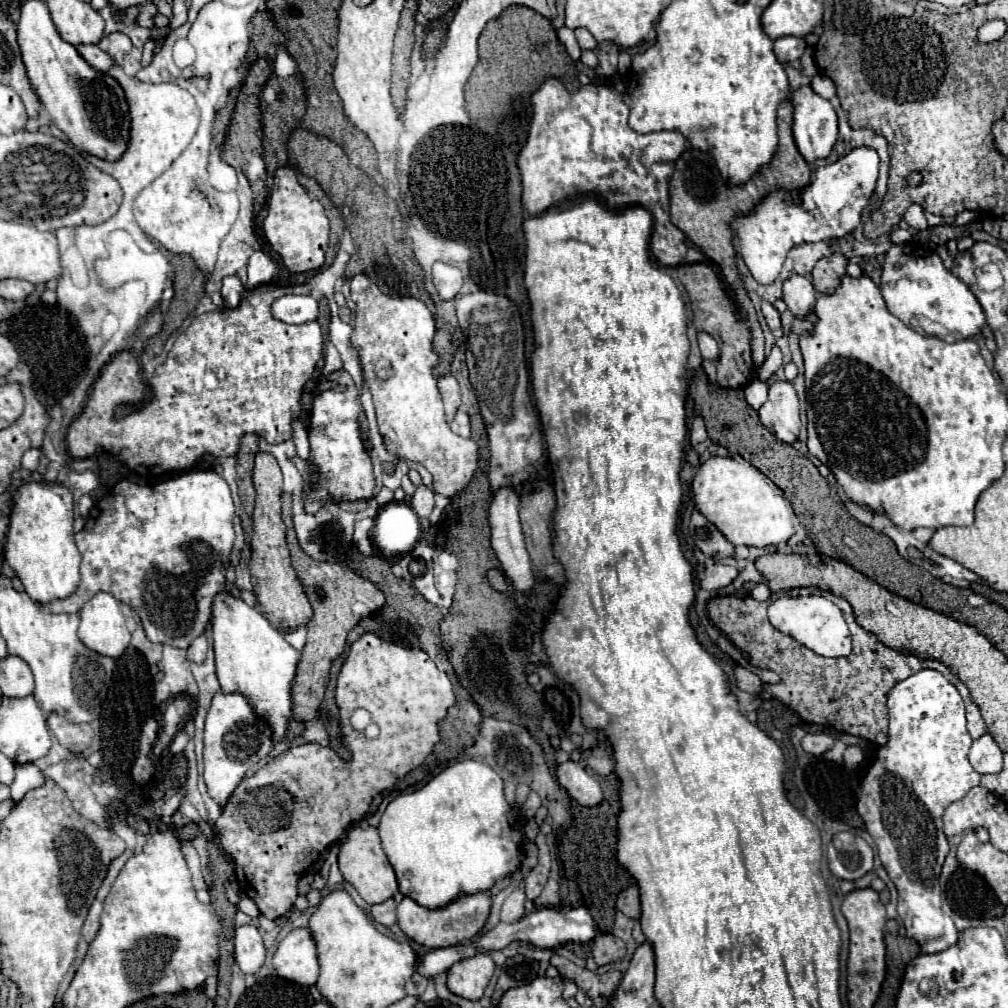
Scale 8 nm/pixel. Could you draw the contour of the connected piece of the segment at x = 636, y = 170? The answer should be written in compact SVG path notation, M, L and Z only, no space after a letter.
M550 77L546 83L532 95L532 125L528 131L526 145L518 153L518 169L522 175L522 207L530 215L538 215L552 207L558 201L564 201L570 195L592 193L608 209L622 209L630 205L642 205L654 215L654 229L650 239L650 249L654 257L668 267L678 267L686 257L686 237L684 233L670 223L668 215L668 179L674 171L674 163L686 147L686 137L680 131L658 131L658 133L636 133L628 125L630 107L624 101L624 95L612 85L594 85L588 83L576 93L568 93L564 85Z

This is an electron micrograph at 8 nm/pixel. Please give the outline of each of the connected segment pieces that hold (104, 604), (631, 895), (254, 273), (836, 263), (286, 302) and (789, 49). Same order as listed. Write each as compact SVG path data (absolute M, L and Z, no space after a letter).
M96 593L80 611L78 637L100 655L120 657L132 639L122 615L122 603L110 593Z
M630 885L626 891L622 891L622 893L618 895L616 907L618 907L624 915L638 919L638 917L640 917L640 891L638 891L638 885Z
M262 251L252 253L252 257L248 261L248 289L268 283L272 279L274 271L276 271L276 265L266 253L262 253Z
M834 253L828 259L820 259L812 271L812 285L822 295L832 295L846 275L848 259L842 253Z
M284 295L272 303L272 317L290 325L314 321L318 317L318 303L310 295Z
M780 37L774 41L774 55L780 63L790 63L800 59L806 49L806 41L802 37Z

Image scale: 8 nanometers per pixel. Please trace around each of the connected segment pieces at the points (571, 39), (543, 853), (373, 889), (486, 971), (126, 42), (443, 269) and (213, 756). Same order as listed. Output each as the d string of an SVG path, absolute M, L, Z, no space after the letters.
M568 27L558 29L558 39L560 39L560 43L566 47L566 51L568 51L568 55L570 55L572 59L580 59L580 47L578 47L578 41L576 41L572 29L568 29Z
M538 833L536 839L534 839L540 855L538 855L538 865L530 871L530 875L526 877L526 899L528 901L534 901L544 885L546 885L546 879L548 879L548 871L550 871L550 849L548 849L548 843L546 843L546 835L544 833Z
M352 827L348 831L348 837L346 837L344 845L340 847L338 863L340 863L340 871L342 871L344 879L360 893L360 897L368 905L384 903L386 899L390 899L398 893L396 875L394 875L394 869L384 855L382 847L380 847L380 837L378 837L376 827L364 827L364 829L362 827Z
M488 953L454 963L448 971L448 989L464 999L480 999L494 973L494 961Z
M112 33L102 37L102 41L98 43L100 49L106 49L106 53L114 59L116 65L122 65L124 57L132 51L132 43L124 33Z
M436 263L432 267L432 283L442 299L454 299L462 287L462 273L458 267L448 263Z
M218 691L206 715L204 731L204 781L210 797L218 803L226 803L232 791L244 779L246 769L264 759L272 749L272 727L252 709L248 697L242 693Z

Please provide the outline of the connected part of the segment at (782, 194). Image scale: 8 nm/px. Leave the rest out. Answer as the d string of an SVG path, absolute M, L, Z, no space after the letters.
M870 147L852 149L836 163L818 167L810 183L800 189L776 189L764 195L748 213L732 219L738 253L748 271L760 285L770 285L786 261L792 247L802 243L818 243L826 239L840 239L850 235L860 225L860 213L868 205L878 179L878 153Z

